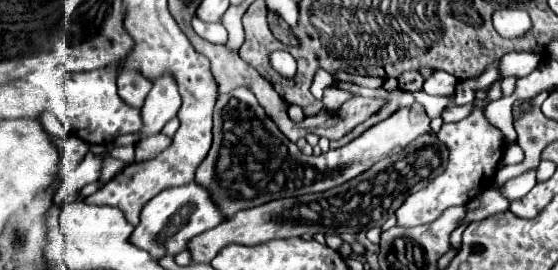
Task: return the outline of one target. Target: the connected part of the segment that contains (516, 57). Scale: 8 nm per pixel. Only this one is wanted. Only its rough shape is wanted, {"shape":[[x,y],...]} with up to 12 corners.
{"shape":[[517,51],[501,57],[501,79],[525,77],[539,53]]}

